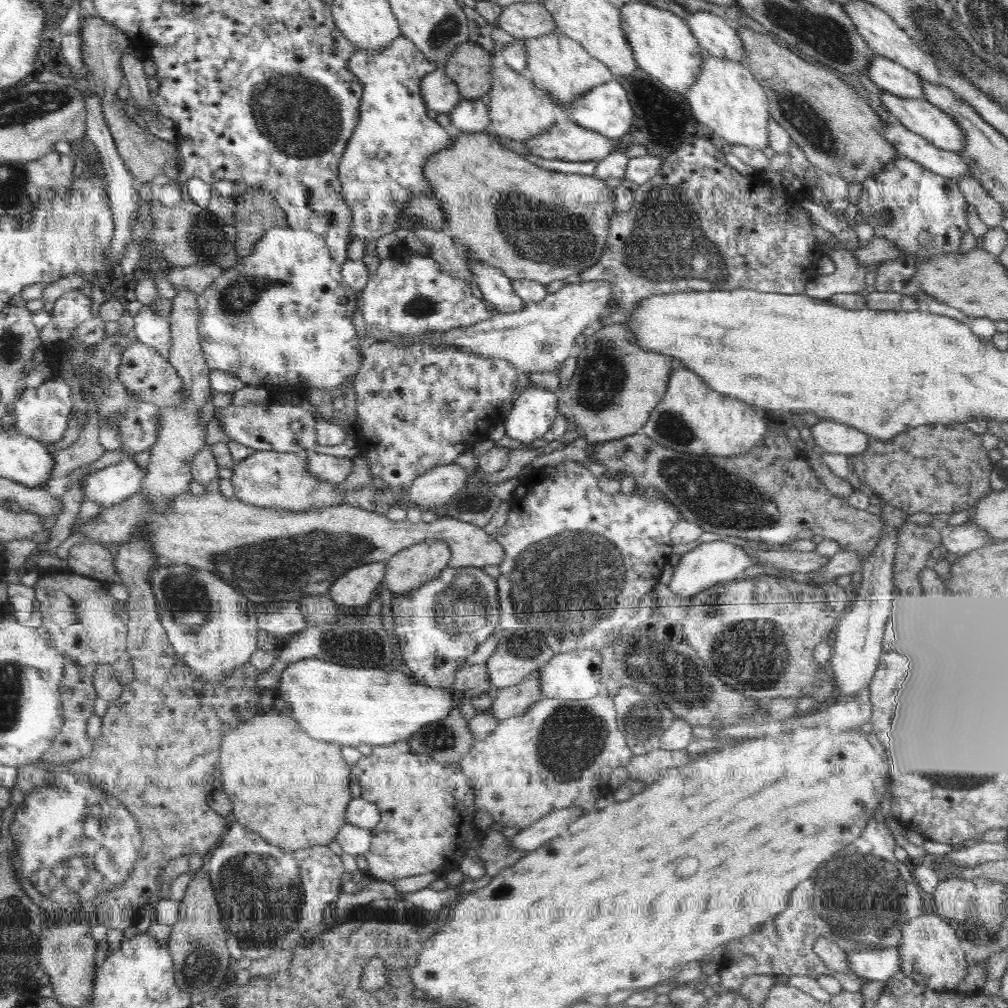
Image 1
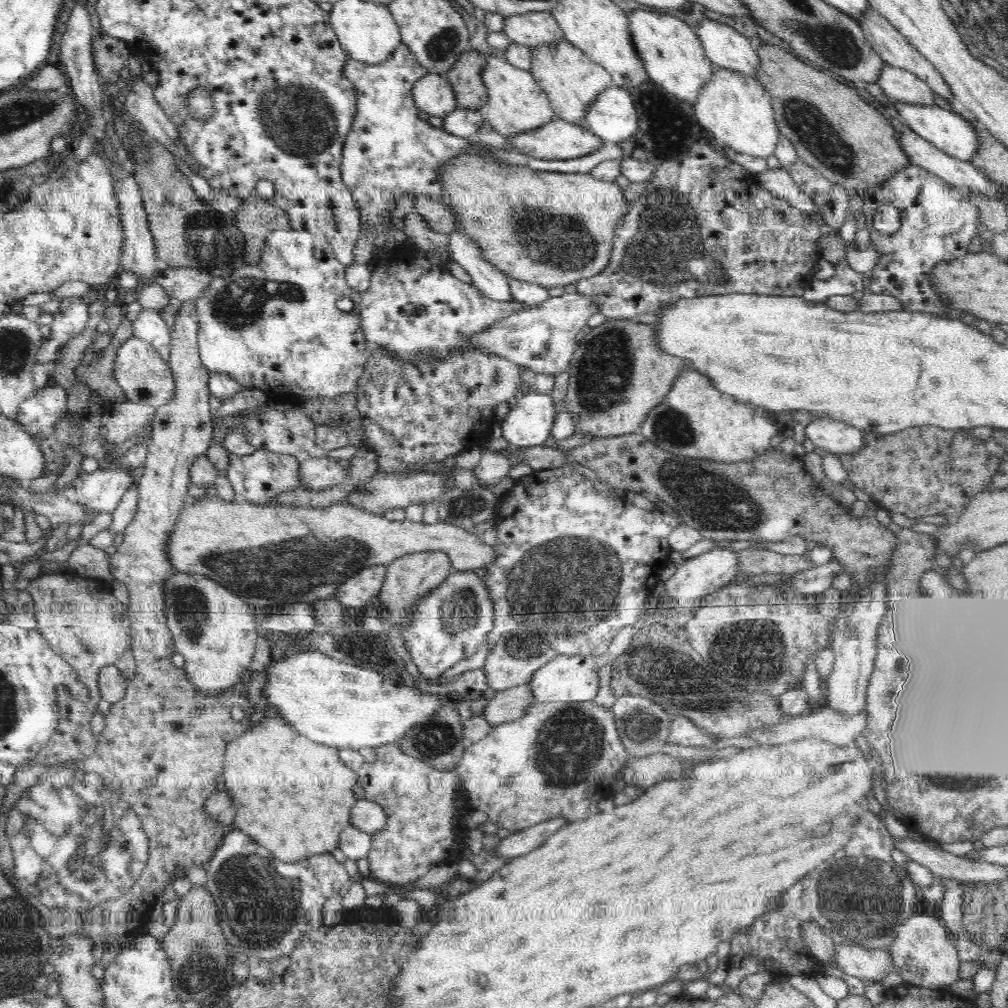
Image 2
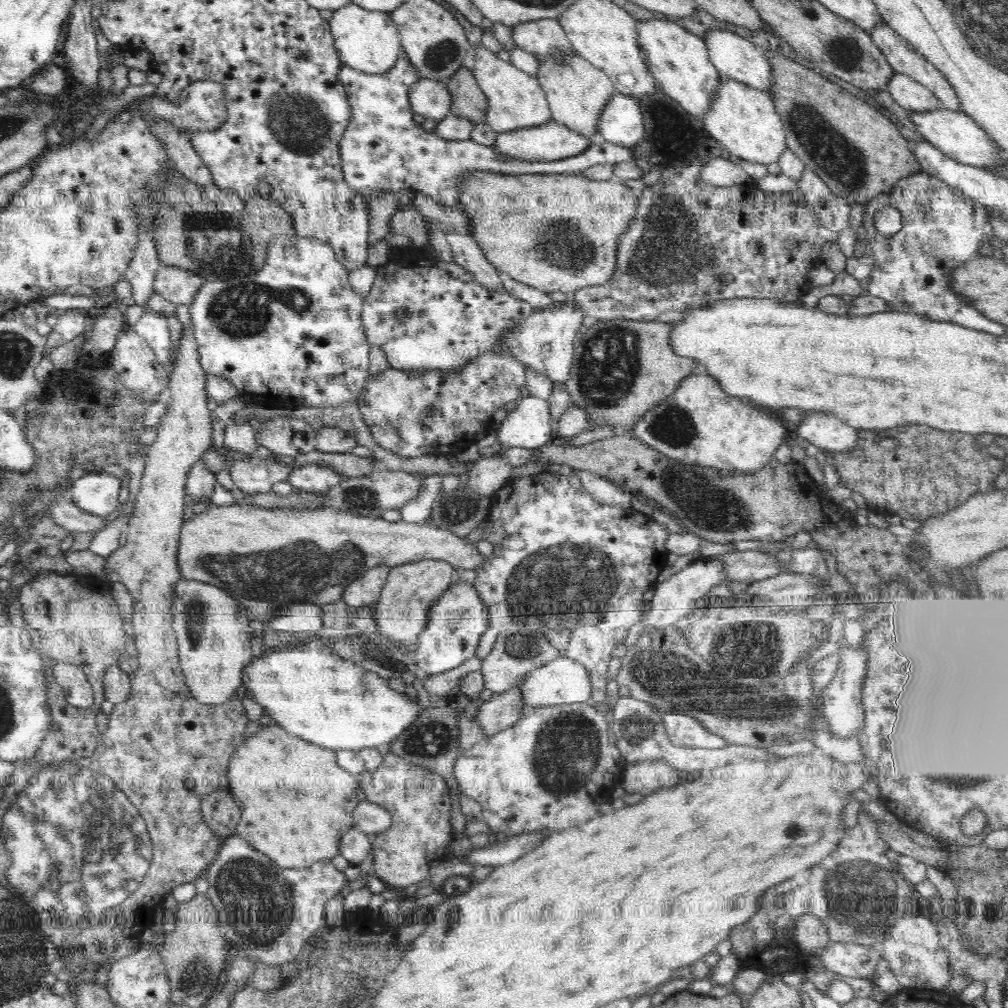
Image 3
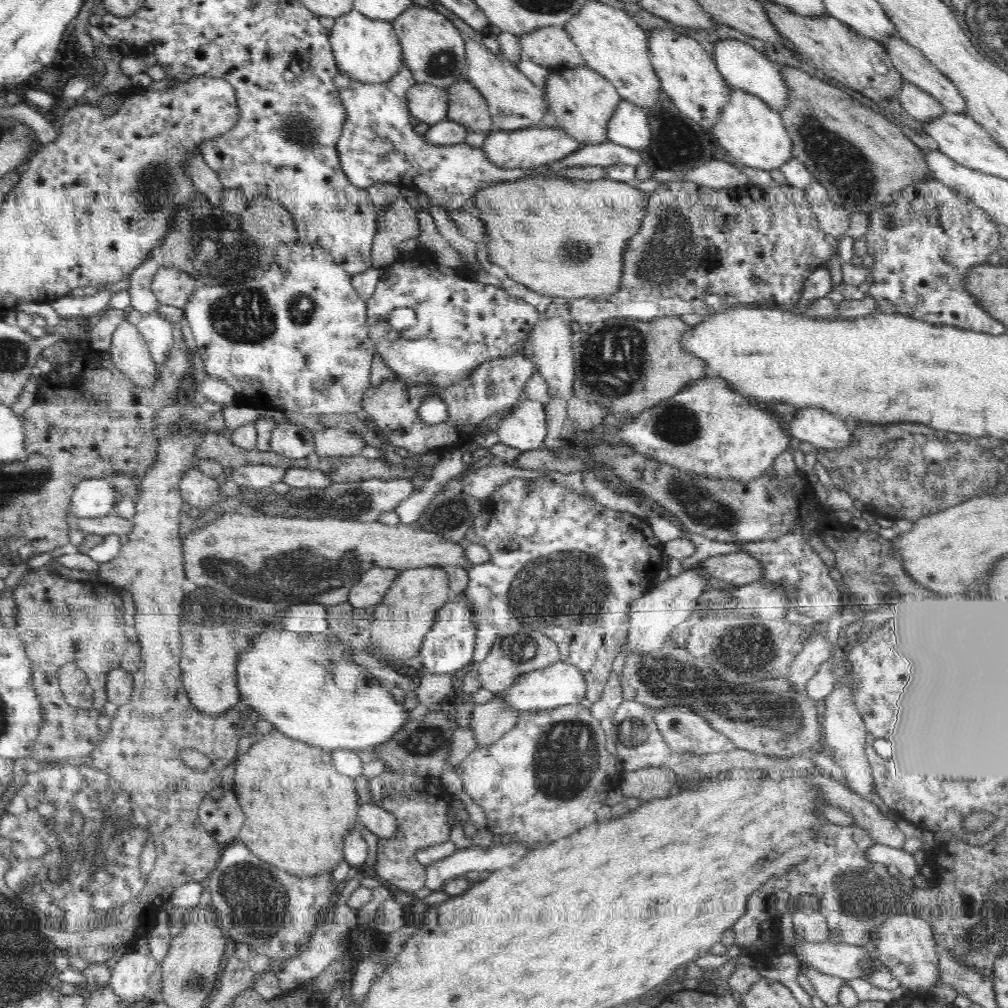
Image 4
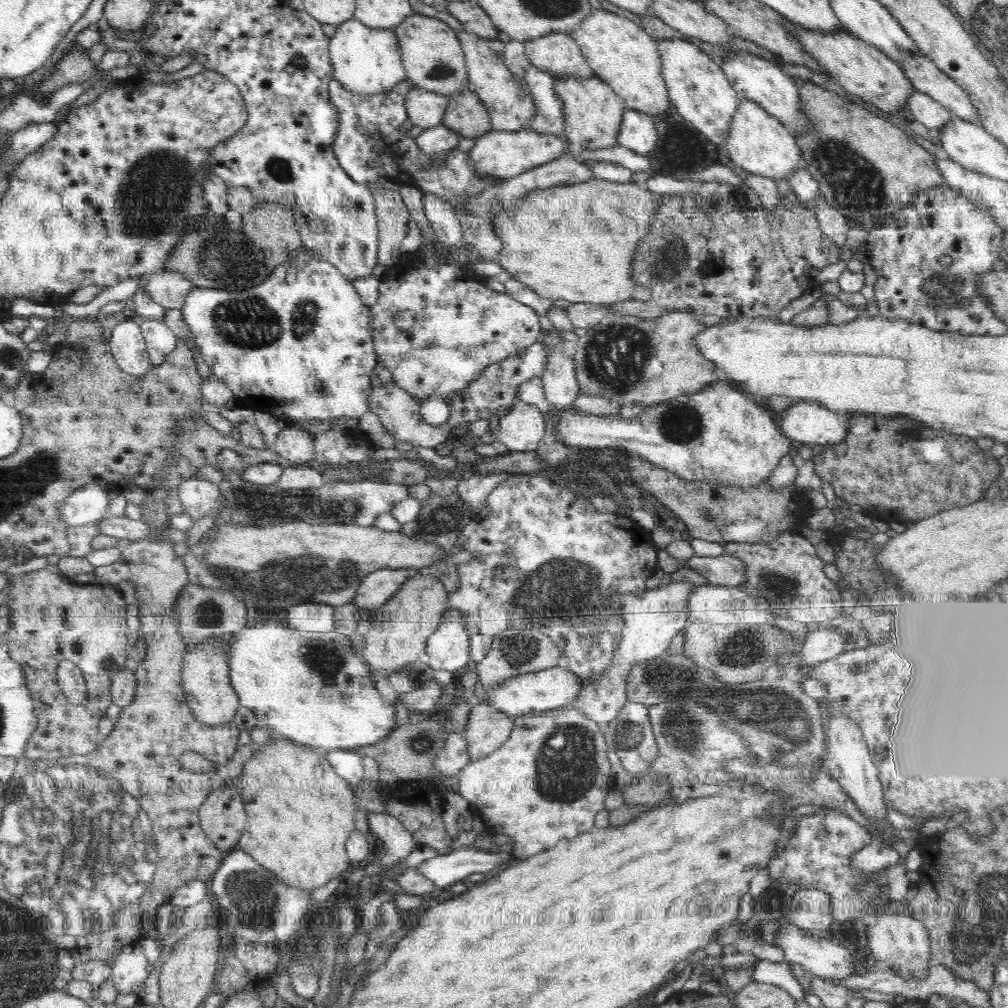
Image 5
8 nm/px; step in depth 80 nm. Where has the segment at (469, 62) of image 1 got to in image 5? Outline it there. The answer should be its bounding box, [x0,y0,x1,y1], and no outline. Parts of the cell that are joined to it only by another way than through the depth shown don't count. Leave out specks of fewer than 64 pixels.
[441,88,493,138]

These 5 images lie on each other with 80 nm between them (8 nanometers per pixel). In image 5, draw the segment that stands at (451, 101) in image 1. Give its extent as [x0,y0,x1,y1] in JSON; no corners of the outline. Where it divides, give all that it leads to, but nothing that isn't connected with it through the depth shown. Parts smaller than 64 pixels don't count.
[405,87,449,129]

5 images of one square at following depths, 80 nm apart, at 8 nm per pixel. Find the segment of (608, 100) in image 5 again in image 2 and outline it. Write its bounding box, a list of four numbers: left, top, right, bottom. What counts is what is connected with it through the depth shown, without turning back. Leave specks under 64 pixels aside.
[530,40,613,126]

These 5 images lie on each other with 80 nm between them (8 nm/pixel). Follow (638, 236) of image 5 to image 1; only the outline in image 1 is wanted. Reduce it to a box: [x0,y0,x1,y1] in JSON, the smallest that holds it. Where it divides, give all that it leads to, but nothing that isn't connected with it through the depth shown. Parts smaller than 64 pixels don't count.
[424,130,618,285]

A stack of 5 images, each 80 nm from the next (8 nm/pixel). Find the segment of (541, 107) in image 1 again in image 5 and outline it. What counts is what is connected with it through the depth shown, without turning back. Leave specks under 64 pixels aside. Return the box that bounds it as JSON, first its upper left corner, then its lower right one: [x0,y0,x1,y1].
[458,31,535,132]

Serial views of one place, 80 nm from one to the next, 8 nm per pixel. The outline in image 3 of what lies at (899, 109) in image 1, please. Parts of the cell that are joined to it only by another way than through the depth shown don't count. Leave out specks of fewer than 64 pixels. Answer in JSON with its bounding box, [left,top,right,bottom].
[908,108,1007,170]

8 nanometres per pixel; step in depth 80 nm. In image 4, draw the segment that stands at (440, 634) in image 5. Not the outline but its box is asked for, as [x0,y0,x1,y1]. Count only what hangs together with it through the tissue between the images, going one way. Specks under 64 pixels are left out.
[420,593,478,673]

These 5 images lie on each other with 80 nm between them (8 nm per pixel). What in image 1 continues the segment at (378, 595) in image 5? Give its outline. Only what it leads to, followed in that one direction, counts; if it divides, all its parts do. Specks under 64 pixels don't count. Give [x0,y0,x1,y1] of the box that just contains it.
[330,562,386,606]

